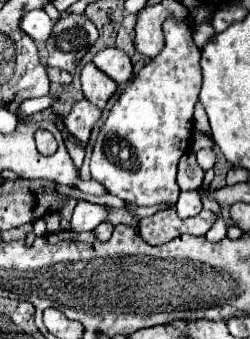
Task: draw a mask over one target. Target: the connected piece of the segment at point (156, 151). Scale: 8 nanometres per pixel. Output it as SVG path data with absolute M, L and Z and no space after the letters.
M167 19L163 23L165 33L165 49L145 65L139 75L129 83L129 87L121 93L119 101L113 105L105 125L97 135L97 143L93 147L91 157L91 175L95 181L103 183L111 195L121 197L127 203L145 207L145 205L175 205L181 189L177 185L177 163L185 153L187 141L193 133L193 107L201 89L201 69L199 57L201 51L191 39L191 27L187 21L177 23L175 19Z

